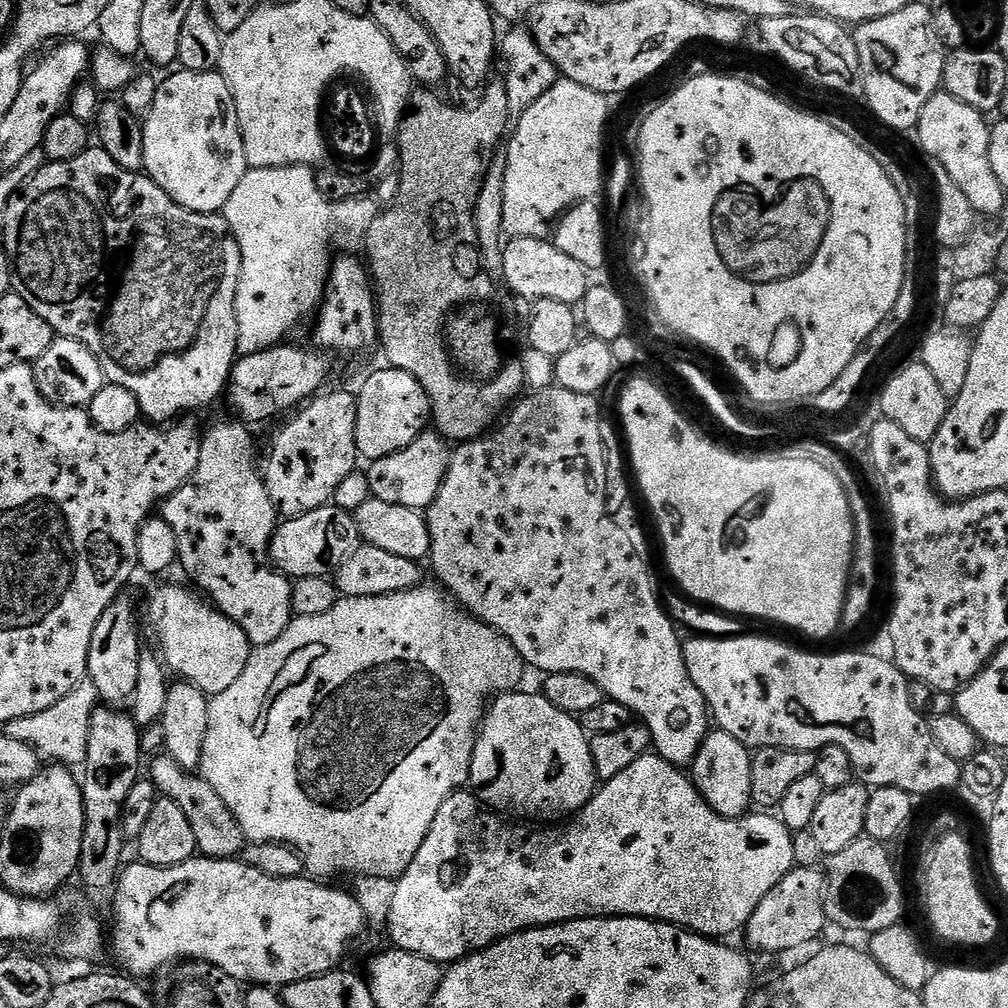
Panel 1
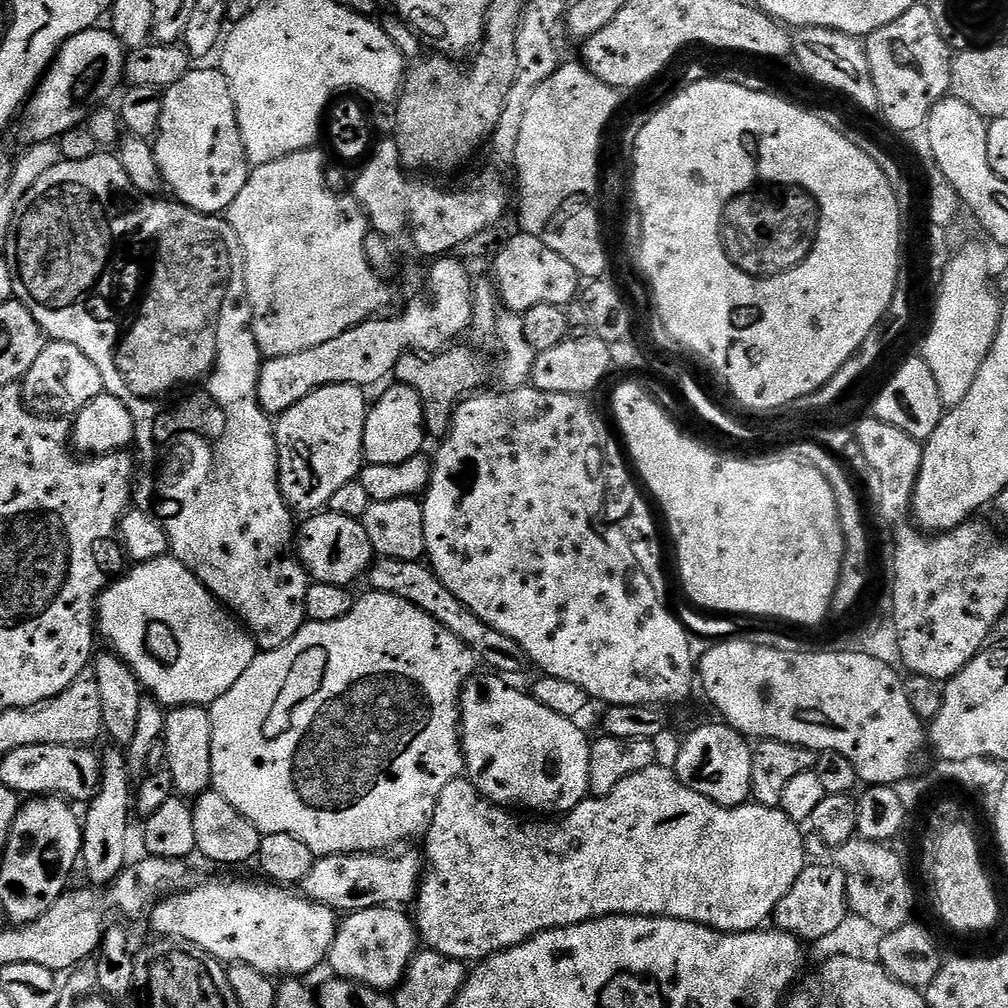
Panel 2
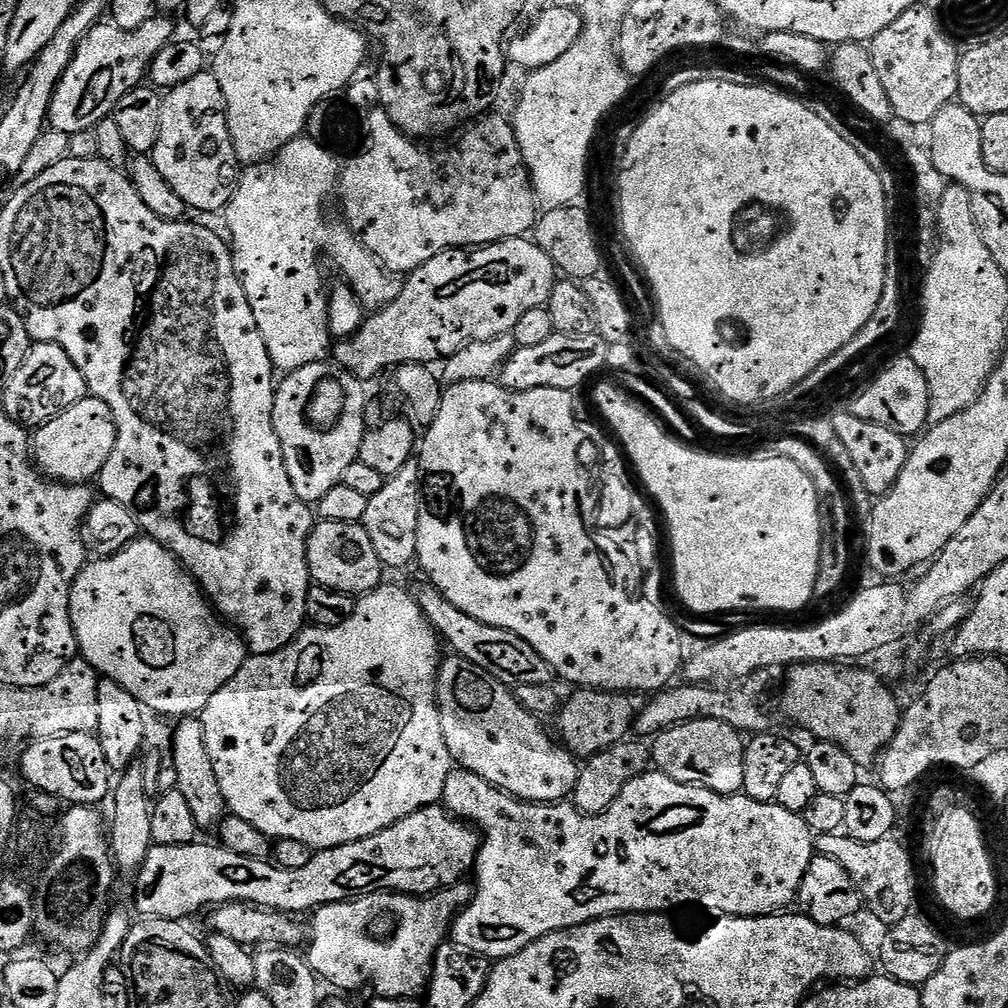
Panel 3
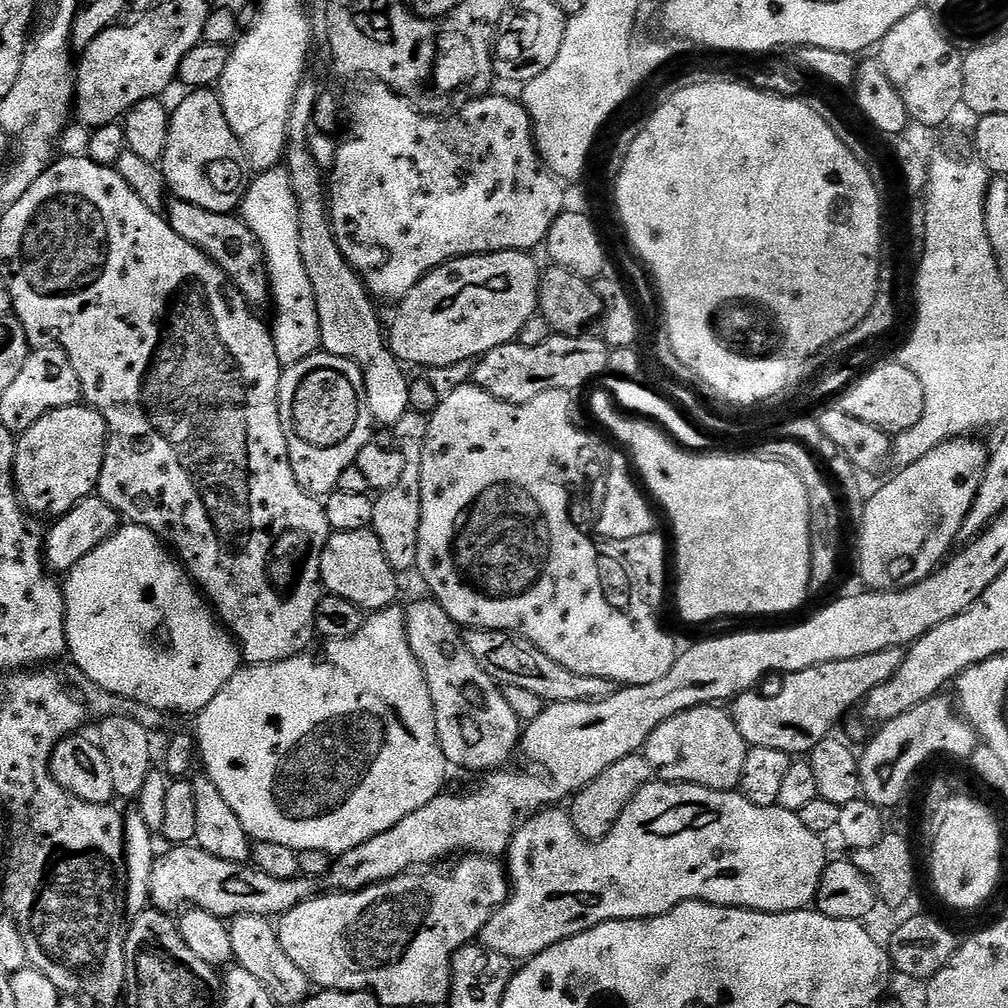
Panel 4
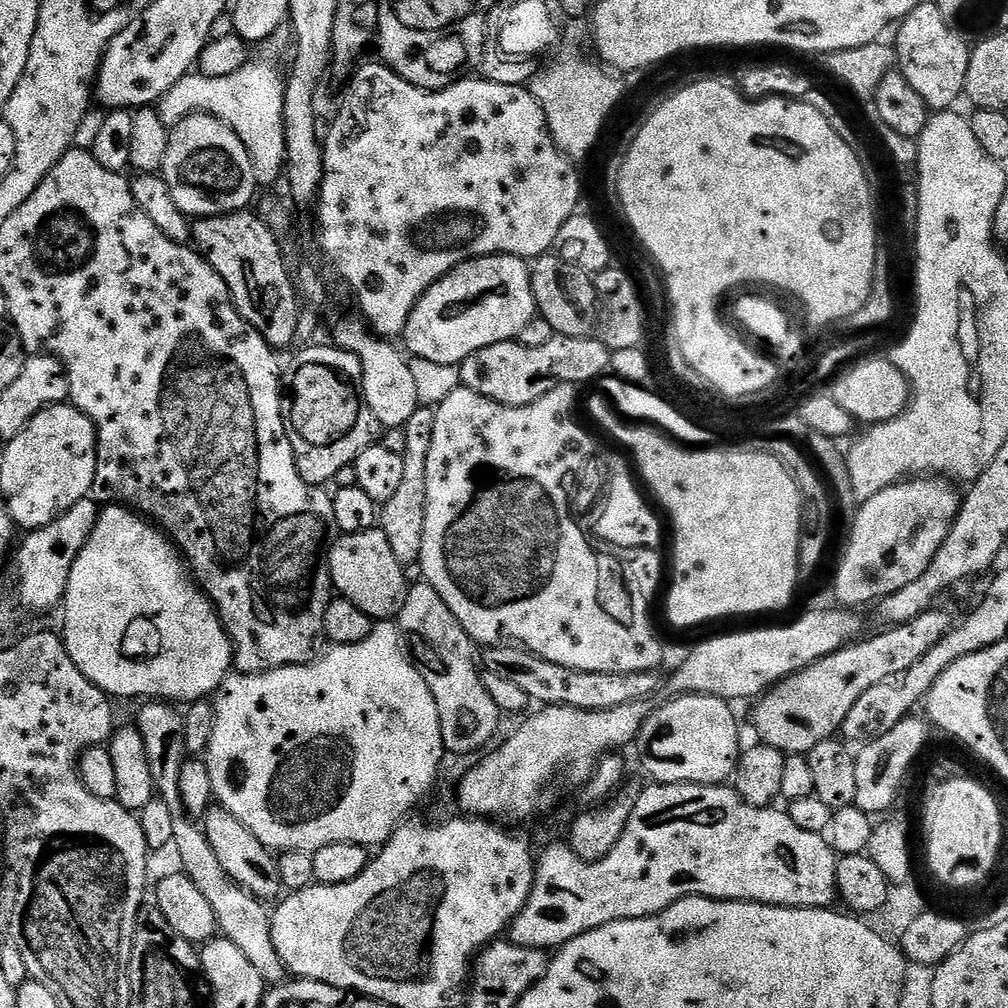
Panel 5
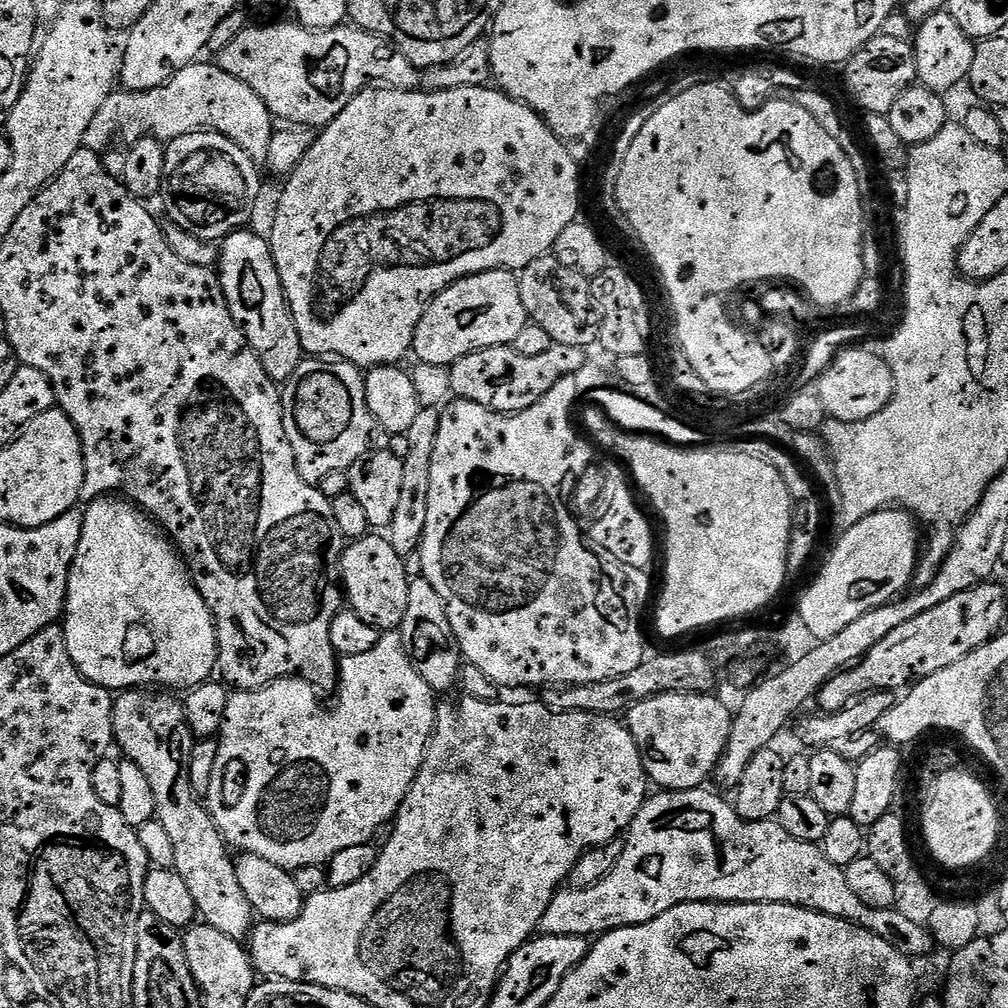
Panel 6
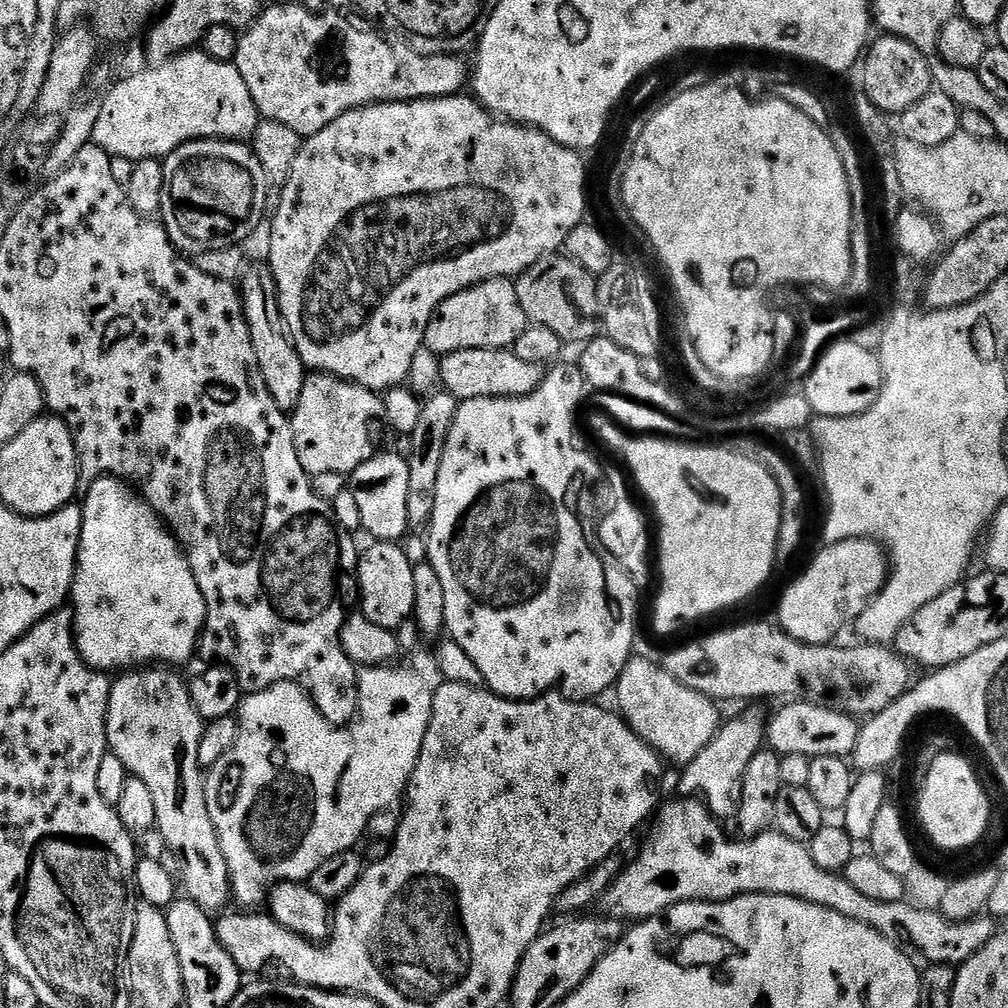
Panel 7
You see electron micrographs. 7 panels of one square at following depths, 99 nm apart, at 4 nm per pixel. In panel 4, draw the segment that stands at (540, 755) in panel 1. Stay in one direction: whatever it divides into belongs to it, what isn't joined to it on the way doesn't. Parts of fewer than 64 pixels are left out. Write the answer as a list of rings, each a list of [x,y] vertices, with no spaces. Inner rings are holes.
[[[434,598],[407,605],[404,621],[410,650],[424,671],[436,715],[436,733],[449,765],[487,774],[513,759],[522,735],[522,725],[510,710],[501,685],[474,662],[464,641],[464,632]]]

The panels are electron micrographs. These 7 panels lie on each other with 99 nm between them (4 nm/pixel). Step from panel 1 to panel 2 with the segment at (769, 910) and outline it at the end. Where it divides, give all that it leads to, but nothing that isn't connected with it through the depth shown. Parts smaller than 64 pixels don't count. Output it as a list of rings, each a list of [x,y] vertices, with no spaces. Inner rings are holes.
[[[809,863],[802,870],[802,874],[798,874],[794,886],[790,886],[782,902],[778,902],[774,924],[776,920],[775,927],[779,931],[788,932],[801,942],[813,942],[825,937],[826,934],[833,934],[849,915],[843,868]]]

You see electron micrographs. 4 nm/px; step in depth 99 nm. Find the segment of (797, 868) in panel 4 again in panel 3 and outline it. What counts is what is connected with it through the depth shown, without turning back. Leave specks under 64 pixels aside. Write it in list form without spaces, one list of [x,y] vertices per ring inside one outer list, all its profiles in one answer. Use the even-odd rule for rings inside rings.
[[[459,766],[453,767],[451,774],[446,778],[442,804],[456,819],[475,826],[482,837],[480,852],[476,855],[474,867],[476,893],[465,908],[463,905],[455,913],[450,929],[450,940],[457,948],[462,948],[473,956],[487,956],[492,962],[505,960],[507,956],[518,954],[526,946],[538,942],[538,938],[555,932],[564,932],[567,928],[573,928],[591,920],[601,920],[603,916],[664,914],[672,910],[668,908],[684,908],[687,904],[693,904],[696,908],[705,908],[706,911],[712,912],[708,914],[716,916],[774,916],[783,913],[787,909],[784,907],[791,900],[793,903],[799,897],[804,875],[814,855],[814,834],[806,826],[801,813],[786,810],[775,802],[770,804],[754,802],[743,794],[723,796],[693,784],[679,784],[674,782],[674,778],[670,778],[665,772],[659,770],[643,772],[638,778],[626,782],[626,786],[622,786],[622,794],[618,794],[618,798],[614,798],[612,805],[597,816],[584,815],[571,802],[529,804],[527,800],[517,800],[515,796],[490,786],[486,778],[478,778],[478,774]]]

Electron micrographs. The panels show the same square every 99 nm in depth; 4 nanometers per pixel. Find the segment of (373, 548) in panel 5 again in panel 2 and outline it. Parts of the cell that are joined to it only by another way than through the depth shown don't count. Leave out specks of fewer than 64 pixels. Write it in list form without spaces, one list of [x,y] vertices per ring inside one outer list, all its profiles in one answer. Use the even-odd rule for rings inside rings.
[[[321,510],[309,515],[304,525],[298,528],[298,559],[304,565],[304,571],[317,584],[355,585],[355,580],[367,573],[374,560],[374,553],[370,546],[370,538],[366,538],[366,530],[360,520],[346,518],[346,514],[334,514]]]

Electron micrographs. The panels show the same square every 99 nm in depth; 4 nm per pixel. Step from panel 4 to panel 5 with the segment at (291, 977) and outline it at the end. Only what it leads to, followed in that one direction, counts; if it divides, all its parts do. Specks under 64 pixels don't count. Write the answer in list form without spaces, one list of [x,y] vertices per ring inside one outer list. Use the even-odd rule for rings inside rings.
[[[176,818],[172,843],[174,852],[180,855],[179,867],[184,875],[192,879],[194,886],[202,890],[206,902],[210,902],[210,907],[216,915],[217,929],[222,933],[223,939],[234,942],[234,946],[238,946],[238,950],[246,954],[250,966],[258,970],[265,985],[275,986],[281,983],[285,979],[286,969],[272,948],[272,918],[269,909],[264,909],[267,907],[261,901],[238,887],[228,877],[226,870],[222,870],[222,865],[218,863],[214,850],[210,850],[210,842],[199,823],[188,818]]]

